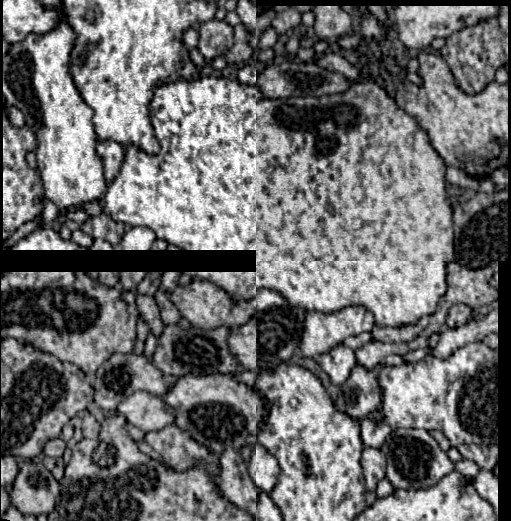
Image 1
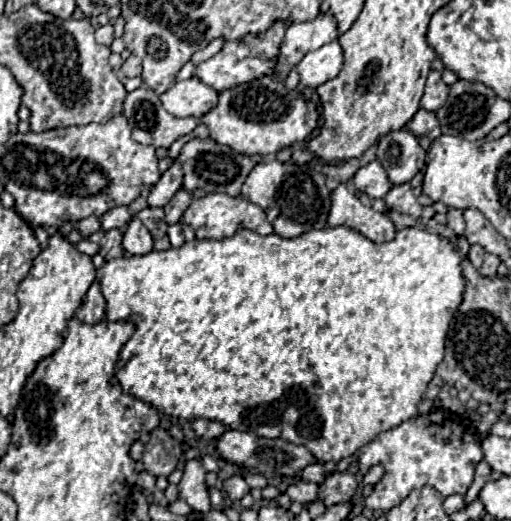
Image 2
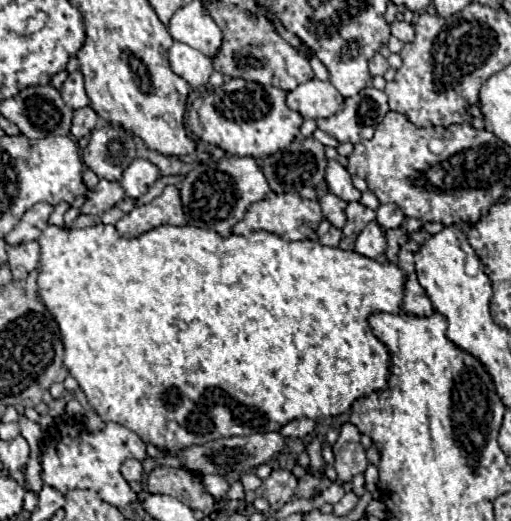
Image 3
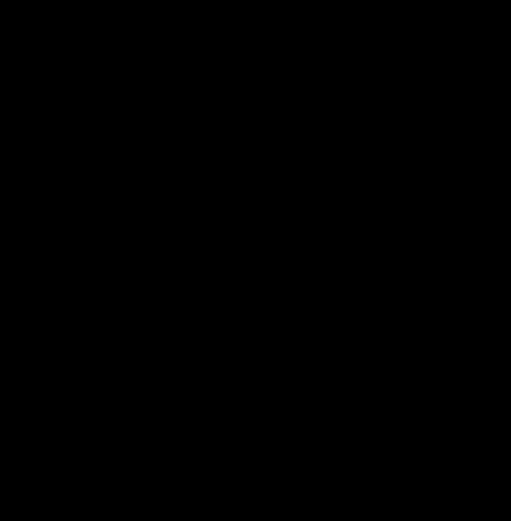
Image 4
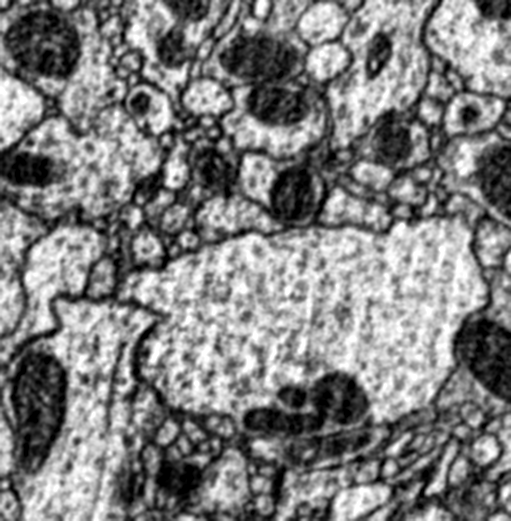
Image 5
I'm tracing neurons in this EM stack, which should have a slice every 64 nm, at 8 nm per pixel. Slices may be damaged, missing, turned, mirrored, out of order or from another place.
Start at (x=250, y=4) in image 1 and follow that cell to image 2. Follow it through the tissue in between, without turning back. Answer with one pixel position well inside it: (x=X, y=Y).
(x=192, y=489)

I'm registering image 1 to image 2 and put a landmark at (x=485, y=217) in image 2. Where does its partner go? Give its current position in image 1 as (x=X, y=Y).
(x=455, y=360)

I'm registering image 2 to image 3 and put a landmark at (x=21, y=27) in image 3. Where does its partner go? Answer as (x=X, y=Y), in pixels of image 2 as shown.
(x=489, y=27)

